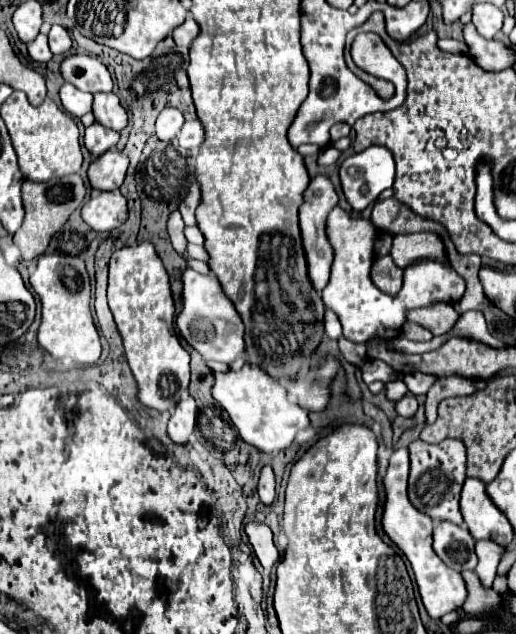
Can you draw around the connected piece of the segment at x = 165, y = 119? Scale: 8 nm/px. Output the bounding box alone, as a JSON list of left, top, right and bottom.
[155,107,183,141]

